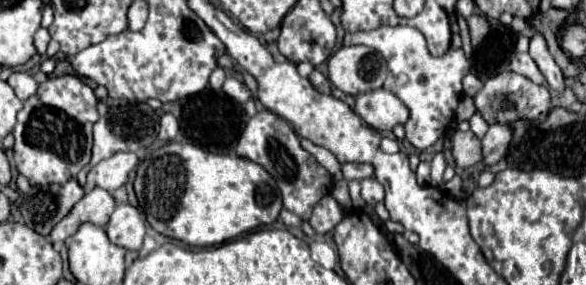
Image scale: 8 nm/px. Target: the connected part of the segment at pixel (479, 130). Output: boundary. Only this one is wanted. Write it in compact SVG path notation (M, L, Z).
M474 114L474 116L470 118L470 126L472 126L472 132L474 132L478 138L482 138L482 136L486 134L486 130L488 130L488 124L486 124L486 120L484 120L480 114Z

